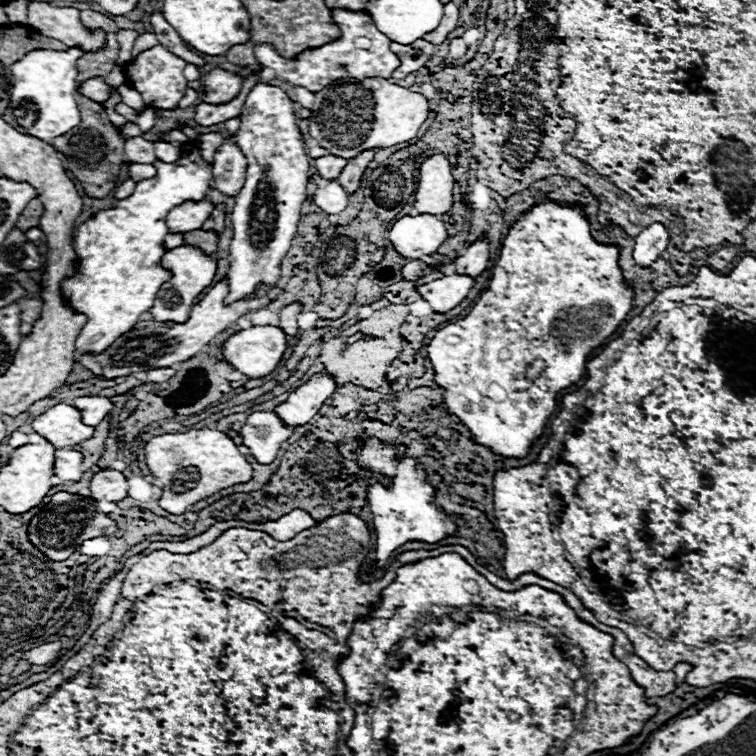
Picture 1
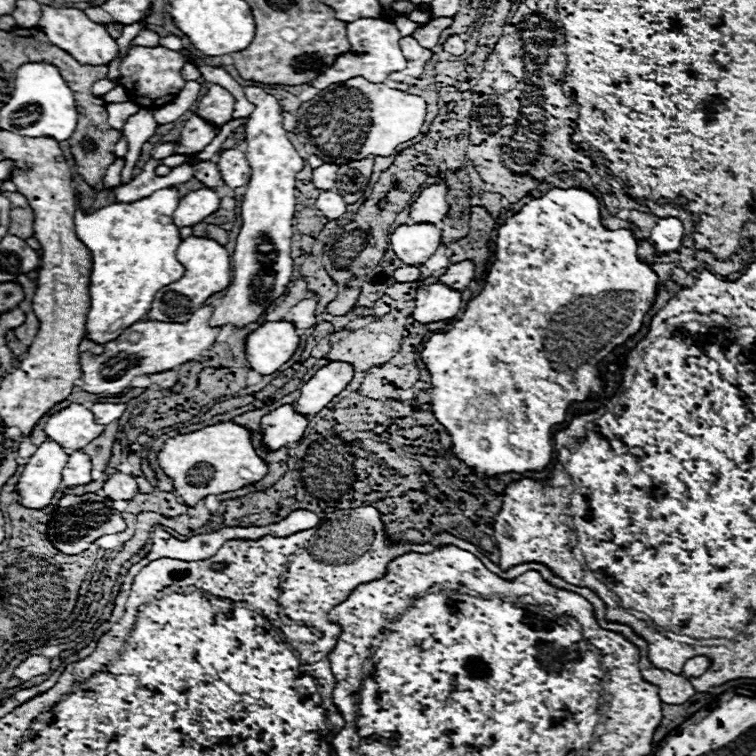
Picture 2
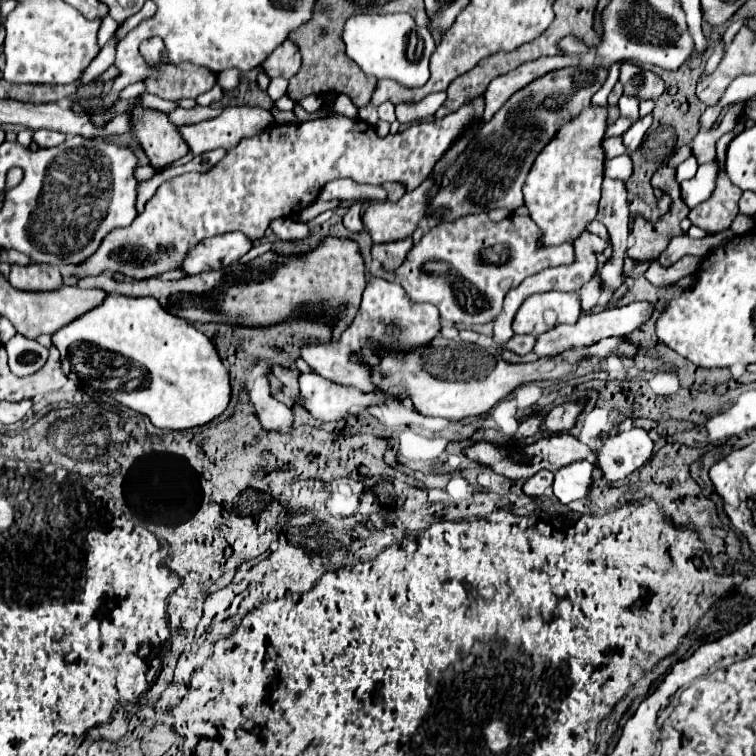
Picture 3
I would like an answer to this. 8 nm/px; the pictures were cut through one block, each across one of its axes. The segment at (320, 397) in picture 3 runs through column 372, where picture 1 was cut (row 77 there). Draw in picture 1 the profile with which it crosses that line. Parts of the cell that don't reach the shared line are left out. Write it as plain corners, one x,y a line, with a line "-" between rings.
420,38
418,42
412,42
412,44
392,42
390,50
394,50
394,54
398,54
398,58
400,58
400,66
392,74
392,78
400,80
400,78
406,78
408,74
416,72
418,68
422,68
428,60
432,60
432,56
438,52
438,46

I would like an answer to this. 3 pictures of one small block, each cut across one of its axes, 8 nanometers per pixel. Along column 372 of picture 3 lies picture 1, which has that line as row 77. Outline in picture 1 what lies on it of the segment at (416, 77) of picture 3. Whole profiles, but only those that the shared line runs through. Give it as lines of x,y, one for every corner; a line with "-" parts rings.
70,46
68,50
32,50
12,64
14,84
10,90
10,104
2,118
22,134
30,134
42,140
56,138
80,124
80,112
74,100
78,58
84,50

